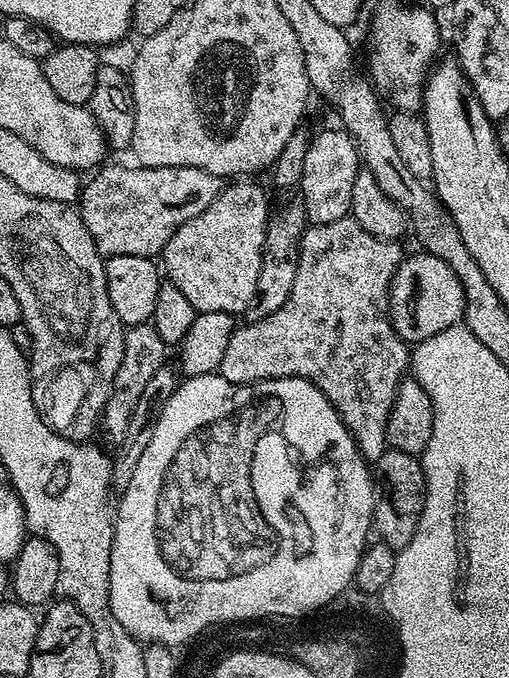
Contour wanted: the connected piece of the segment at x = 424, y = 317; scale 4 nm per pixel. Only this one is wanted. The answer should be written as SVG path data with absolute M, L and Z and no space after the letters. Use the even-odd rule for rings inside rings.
M425 250L417 256L408 256L399 261L392 285L388 291L388 316L394 330L405 342L419 342L442 334L450 326L464 319L463 284L442 258Z

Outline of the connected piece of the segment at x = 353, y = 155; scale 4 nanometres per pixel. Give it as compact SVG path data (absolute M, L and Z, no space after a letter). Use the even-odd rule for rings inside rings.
M336 128L315 133L306 150L306 166L302 166L298 195L301 196L299 199L303 203L309 225L338 222L338 218L349 215L351 210L354 178L362 170L362 161L349 133Z

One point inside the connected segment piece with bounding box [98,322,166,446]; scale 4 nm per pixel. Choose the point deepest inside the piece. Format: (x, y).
(143, 354)

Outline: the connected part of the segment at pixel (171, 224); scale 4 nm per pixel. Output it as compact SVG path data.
M108 162L97 167L96 177L83 185L78 211L101 256L156 258L163 253L166 242L170 242L182 222L198 218L198 214L218 198L222 180L194 166L142 168L129 164Z

